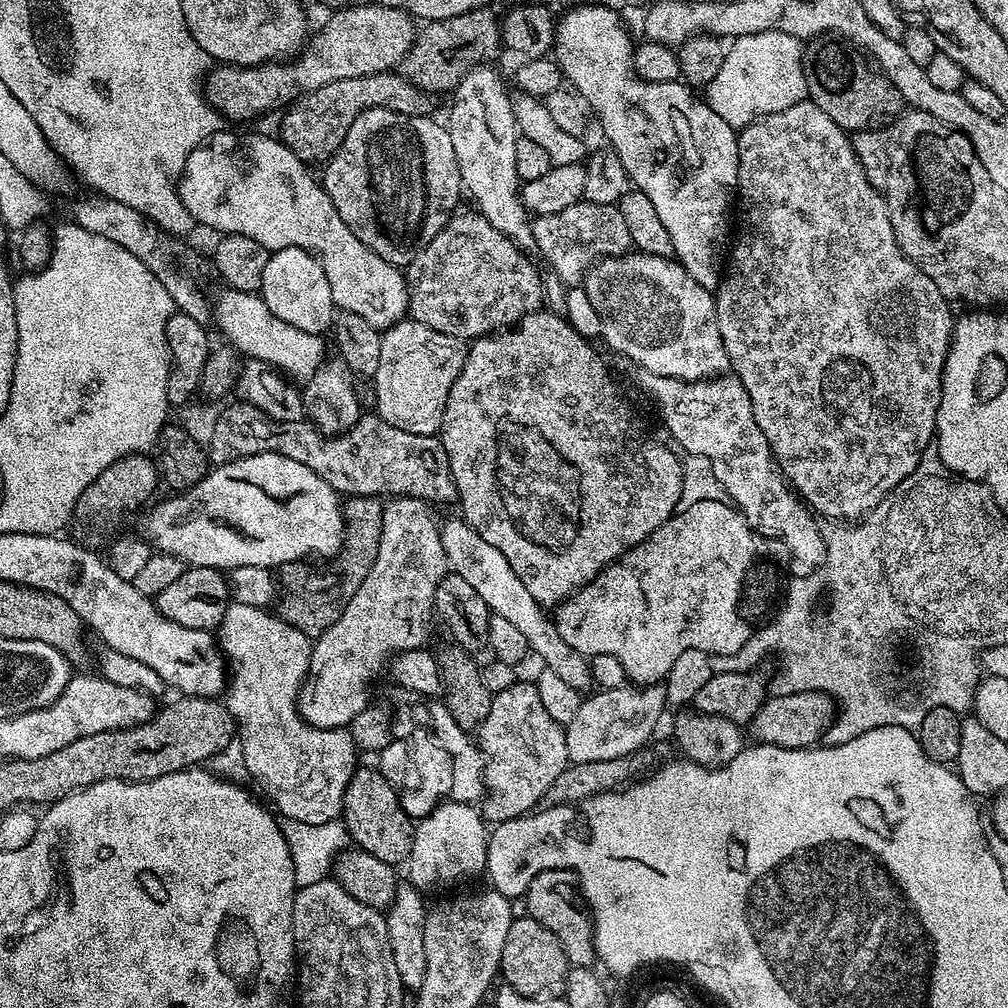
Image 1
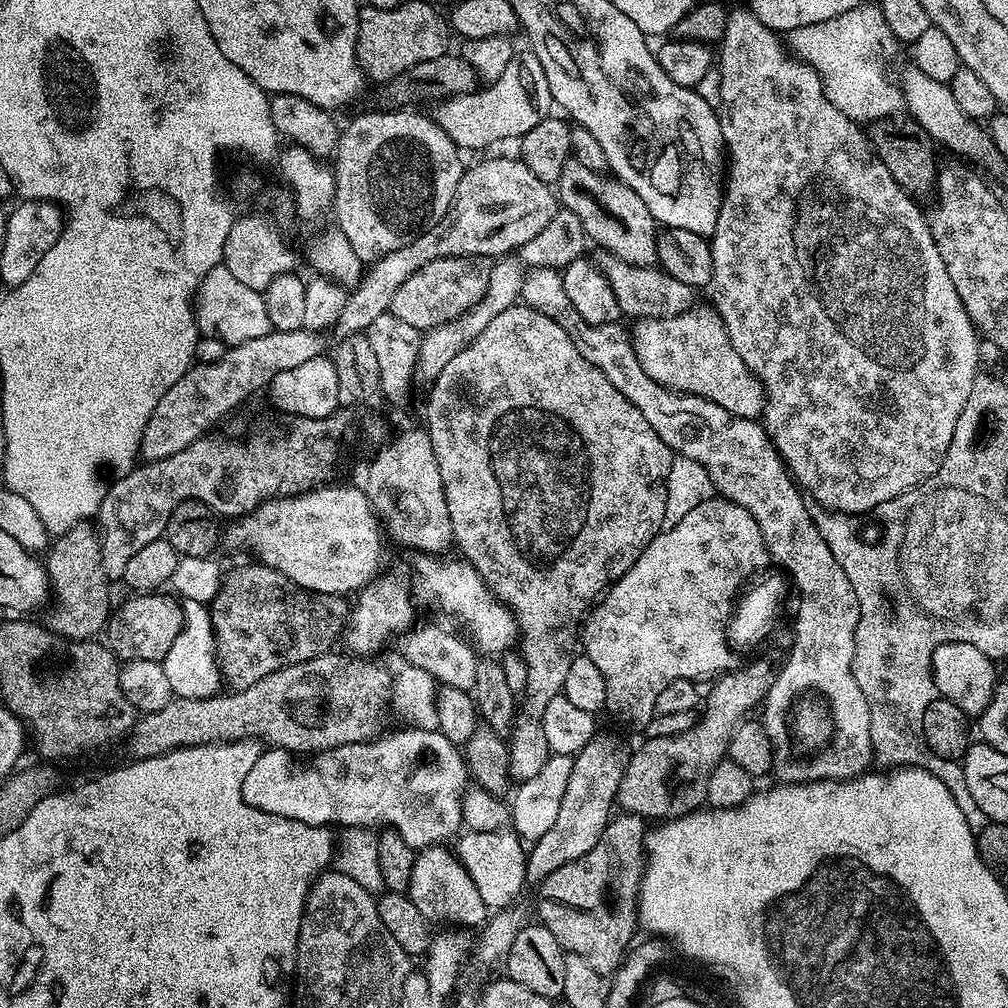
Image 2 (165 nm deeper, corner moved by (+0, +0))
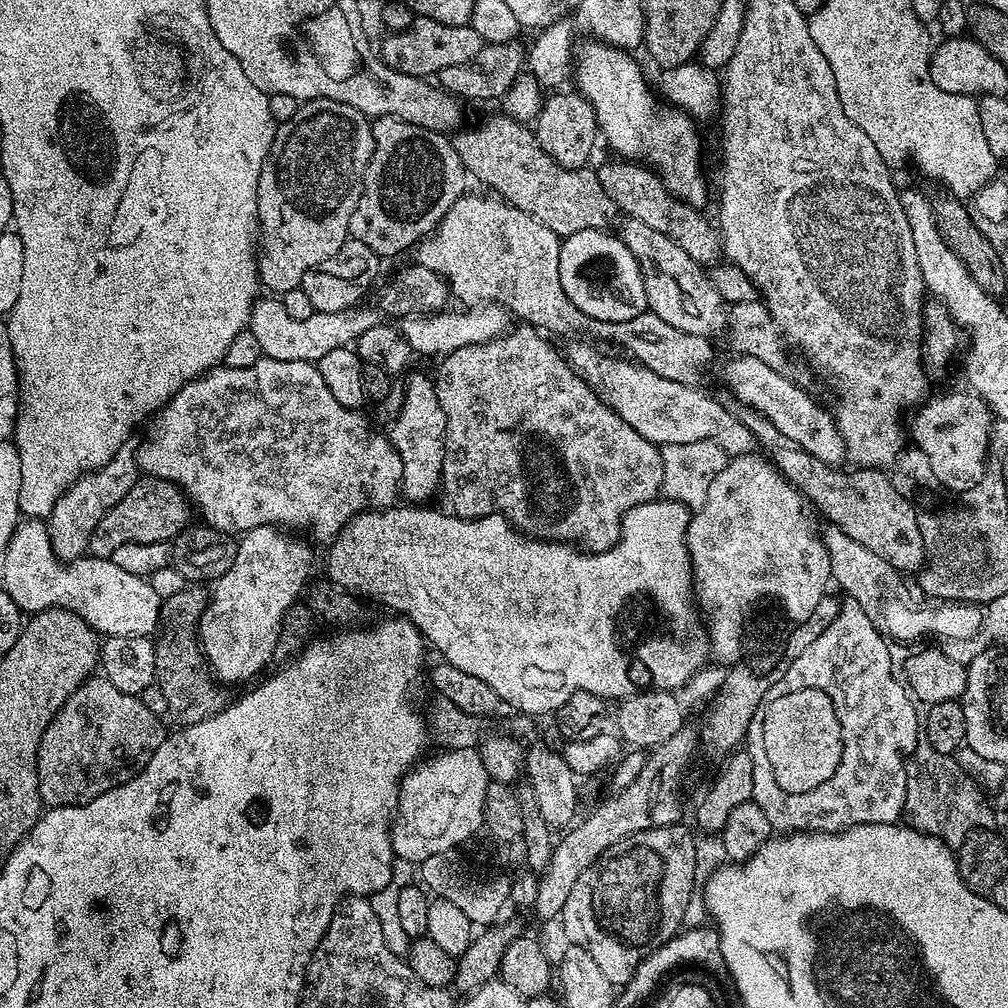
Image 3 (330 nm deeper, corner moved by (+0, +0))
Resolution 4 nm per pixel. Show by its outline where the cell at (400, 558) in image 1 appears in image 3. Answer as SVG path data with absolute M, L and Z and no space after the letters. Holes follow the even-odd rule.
M431 375L412 376L408 385L403 385L404 402L391 421L390 439L396 447L398 458L402 458L400 487L403 499L408 502L428 502L441 487L440 471L444 461L444 439L446 438L446 414L438 402L436 386Z

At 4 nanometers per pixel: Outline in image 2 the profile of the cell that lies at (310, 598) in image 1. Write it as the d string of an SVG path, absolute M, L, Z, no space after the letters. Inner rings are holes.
M251 562L236 568L225 575L220 581L218 594L212 600L212 629L216 631L216 655L220 662L220 670L225 681L228 680L233 689L239 690L246 686L254 686L258 678L266 678L279 668L285 668L298 662L306 662L310 658L318 658L323 652L333 651L336 639L341 639L350 619L349 601L342 596L322 596L309 594L299 588L273 568L265 564Z

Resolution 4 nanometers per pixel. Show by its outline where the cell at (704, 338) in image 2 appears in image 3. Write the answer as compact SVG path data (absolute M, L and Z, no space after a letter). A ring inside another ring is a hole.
M736 354L733 360L724 368L724 376L728 379L728 388L740 399L739 403L745 408L753 408L762 414L786 438L798 442L802 450L806 450L823 464L840 466L845 463L846 453L842 436L837 429L835 417L817 404L817 402L798 385L784 377L785 373L776 368L766 366L753 356Z

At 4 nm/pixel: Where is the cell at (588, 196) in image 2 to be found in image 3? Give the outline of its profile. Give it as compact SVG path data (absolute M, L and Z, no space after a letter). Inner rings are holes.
M633 216L627 217L618 228L620 240L634 254L640 263L640 271L644 273L644 289L648 299L647 311L658 314L662 322L674 326L674 330L682 330L686 334L698 334L716 338L716 335L725 331L728 323L726 302L714 290L711 275L678 242L666 238L666 234L646 226Z

